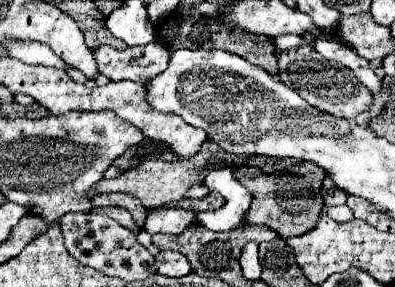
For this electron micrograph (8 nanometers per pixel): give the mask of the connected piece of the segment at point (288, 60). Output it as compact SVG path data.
M302 44L278 56L278 78L286 86L294 88L314 108L338 118L354 118L356 114L370 110L374 102L374 96L370 94L370 90L354 76L352 70L328 62L310 44Z

